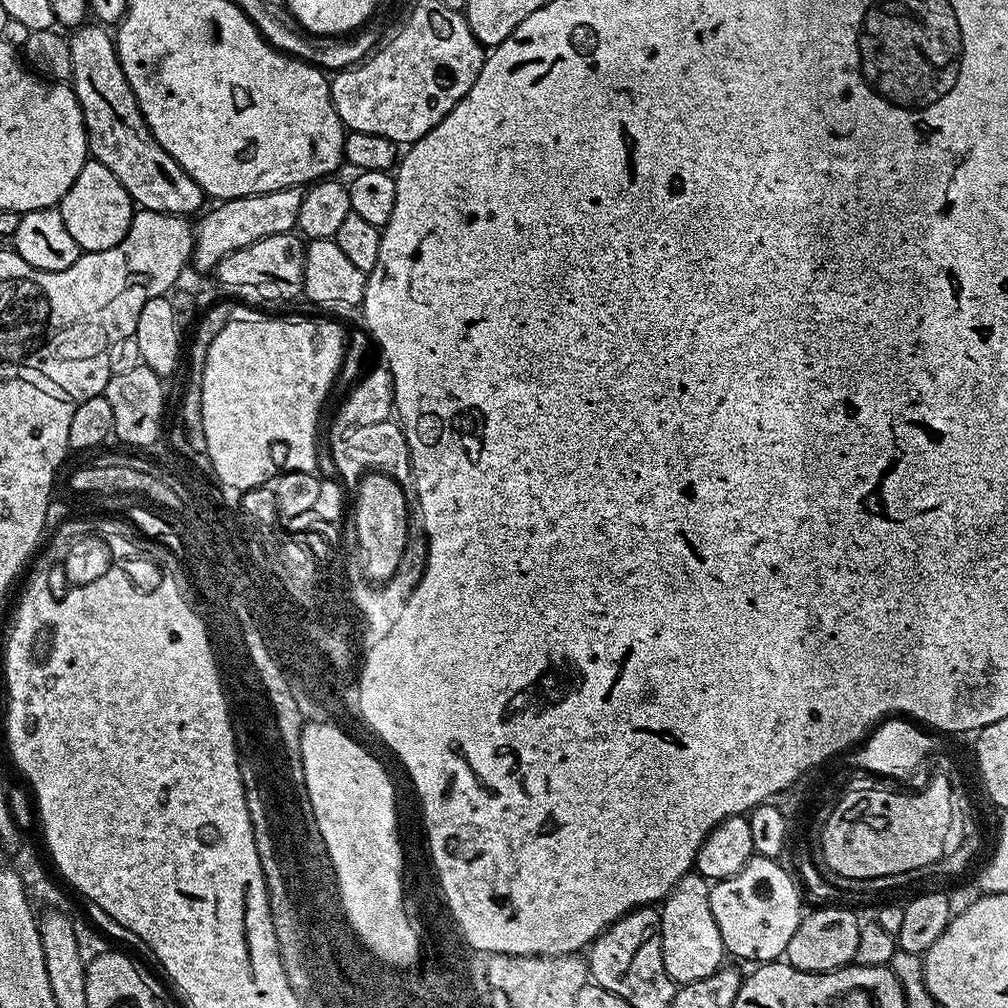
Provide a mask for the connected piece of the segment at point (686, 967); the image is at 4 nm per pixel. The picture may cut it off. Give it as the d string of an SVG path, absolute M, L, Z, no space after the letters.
M693 870L676 883L659 913L662 958L666 974L677 986L710 978L722 967L726 953L722 934L718 934L718 922L714 922L714 913L710 911L710 884L699 872Z

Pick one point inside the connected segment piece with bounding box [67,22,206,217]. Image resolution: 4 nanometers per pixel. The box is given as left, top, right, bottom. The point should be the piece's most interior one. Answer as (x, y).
(118, 136)

